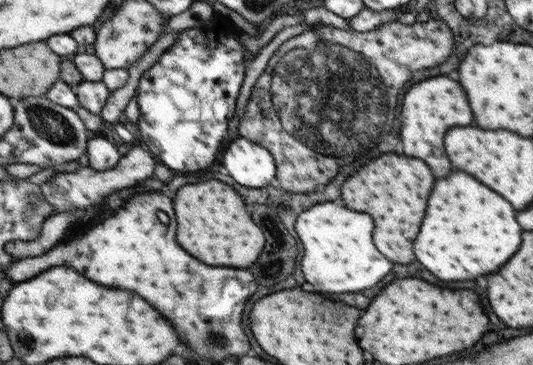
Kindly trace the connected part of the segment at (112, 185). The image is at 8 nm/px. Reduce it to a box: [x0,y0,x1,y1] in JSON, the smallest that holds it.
[37,143,156,214]

